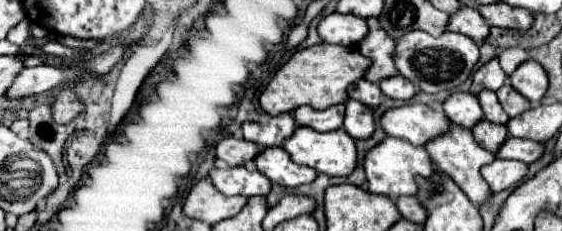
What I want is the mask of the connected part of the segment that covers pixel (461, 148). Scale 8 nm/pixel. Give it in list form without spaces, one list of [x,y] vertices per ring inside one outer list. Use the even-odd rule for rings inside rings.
[[[450,123],[450,127],[448,127],[444,133],[440,133],[440,135],[434,137],[434,139],[430,139],[424,147],[426,147],[426,151],[430,153],[430,157],[438,163],[438,167],[456,181],[456,185],[468,195],[468,199],[472,199],[474,205],[486,203],[486,199],[488,199],[488,195],[490,195],[490,193],[488,193],[490,189],[488,189],[486,181],[484,181],[482,175],[480,175],[480,167],[492,163],[496,157],[494,157],[490,151],[482,149],[482,147],[476,143],[476,139],[474,139],[474,135],[472,135],[470,129],[464,129],[464,127],[460,127],[460,125]]]

